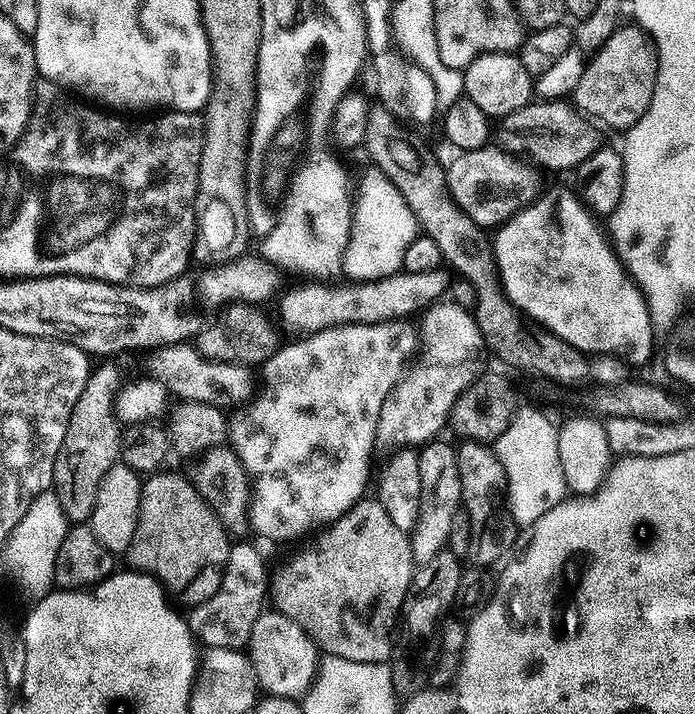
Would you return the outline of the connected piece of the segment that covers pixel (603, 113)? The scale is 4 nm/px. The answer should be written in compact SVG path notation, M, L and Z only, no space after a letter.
M632 22L627 24L616 28L602 47L591 53L585 69L582 70L582 76L570 95L575 107L605 129L632 128L634 122L638 122L638 118L646 114L650 98L654 98L654 82L658 74L656 45L643 28Z

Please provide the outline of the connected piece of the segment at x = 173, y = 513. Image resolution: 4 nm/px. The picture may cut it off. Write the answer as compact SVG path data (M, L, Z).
M164 471L151 473L140 485L138 526L126 559L129 565L151 570L173 597L195 606L218 590L228 560L230 532L187 475Z

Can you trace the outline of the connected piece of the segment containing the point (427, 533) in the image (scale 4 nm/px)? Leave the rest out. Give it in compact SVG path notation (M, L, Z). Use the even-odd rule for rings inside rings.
M433 438L423 445L418 453L420 457L418 467L421 474L420 513L410 533L410 539L412 559L417 565L423 566L430 562L430 558L434 558L434 554L449 547L448 539L450 526L453 526L453 515L462 506L462 501L456 448L448 445L444 438Z

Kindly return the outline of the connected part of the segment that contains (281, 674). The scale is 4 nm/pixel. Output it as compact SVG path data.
M265 610L254 622L252 637L246 645L246 655L252 661L257 683L269 696L303 698L316 681L318 667L318 645L307 630L298 626L286 614Z

